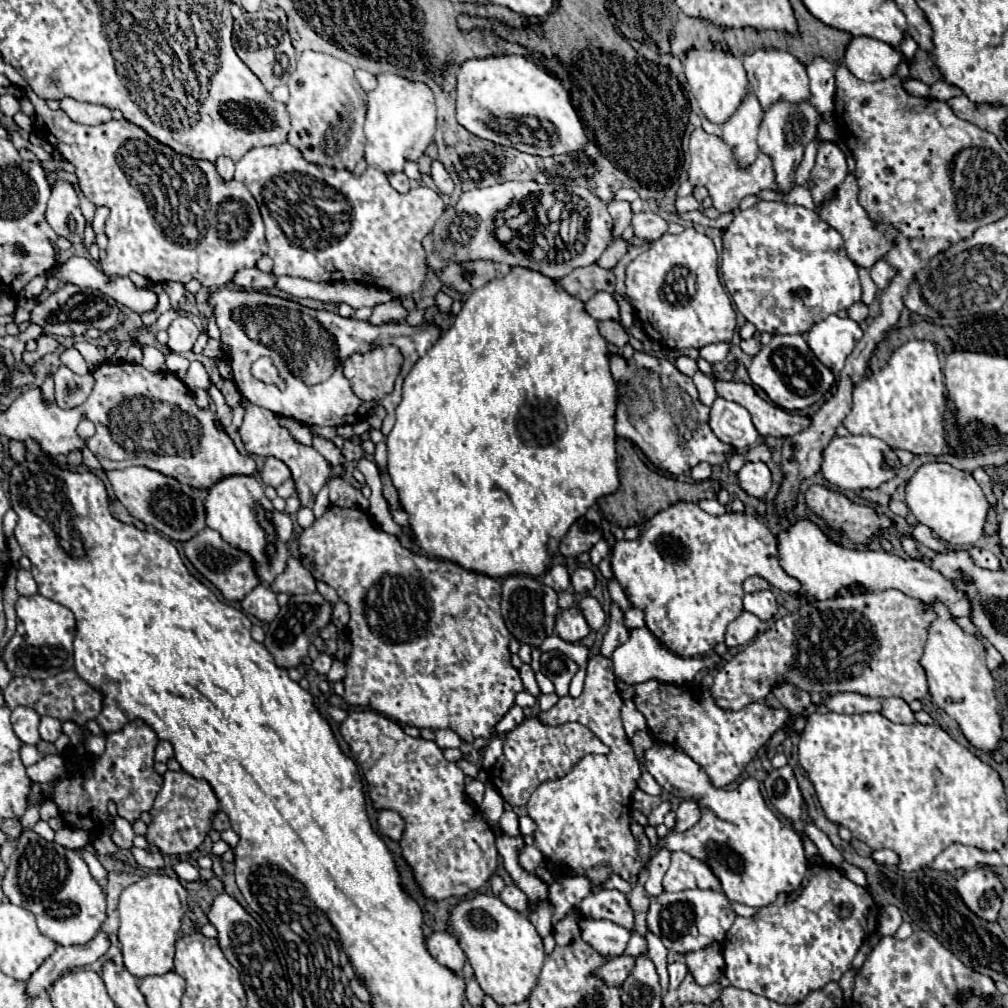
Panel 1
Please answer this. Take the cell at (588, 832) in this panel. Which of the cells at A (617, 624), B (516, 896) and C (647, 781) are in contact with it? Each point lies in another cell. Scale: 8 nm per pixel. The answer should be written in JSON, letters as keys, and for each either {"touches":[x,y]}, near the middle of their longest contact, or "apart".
{"A":{"touches":[605,655]},"B":"apart","C":{"touches":[639,778]}}

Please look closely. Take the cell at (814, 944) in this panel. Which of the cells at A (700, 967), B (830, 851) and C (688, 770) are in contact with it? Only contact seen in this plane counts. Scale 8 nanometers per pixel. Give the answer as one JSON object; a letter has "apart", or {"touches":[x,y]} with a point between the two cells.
{"A":{"touches":[722,958]},"B":{"touches":[829,864]},"C":{"touches":[774,900]}}

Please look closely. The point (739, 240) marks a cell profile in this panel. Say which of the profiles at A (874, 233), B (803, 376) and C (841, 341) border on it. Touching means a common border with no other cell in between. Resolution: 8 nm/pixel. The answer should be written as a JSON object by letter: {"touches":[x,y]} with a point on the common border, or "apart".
{"A":{"touches":[839,234]},"B":{"touches":[789,334]},"C":{"touches":[819,321]}}

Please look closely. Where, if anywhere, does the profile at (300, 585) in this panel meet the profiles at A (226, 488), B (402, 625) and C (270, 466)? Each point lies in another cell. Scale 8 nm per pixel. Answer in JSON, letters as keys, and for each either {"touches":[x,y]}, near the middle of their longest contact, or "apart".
{"A":{"touches":[280,572]},"B":{"touches":[309,572]},"C":"apart"}

